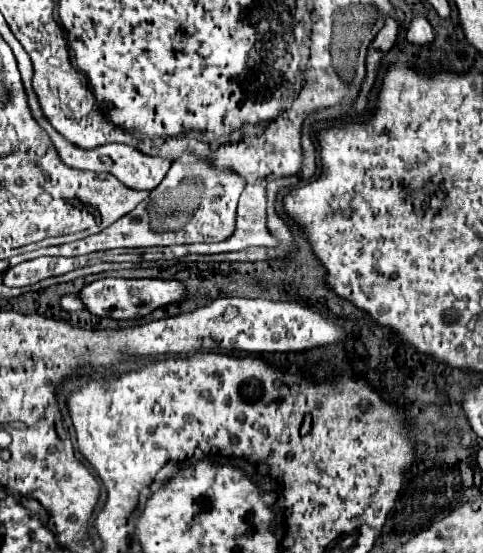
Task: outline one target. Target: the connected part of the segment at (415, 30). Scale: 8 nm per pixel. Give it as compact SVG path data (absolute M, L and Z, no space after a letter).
M415 17L409 31L407 31L407 41L417 45L417 47L429 47L435 39L435 33L433 33L433 27L429 25L429 21L425 17Z

